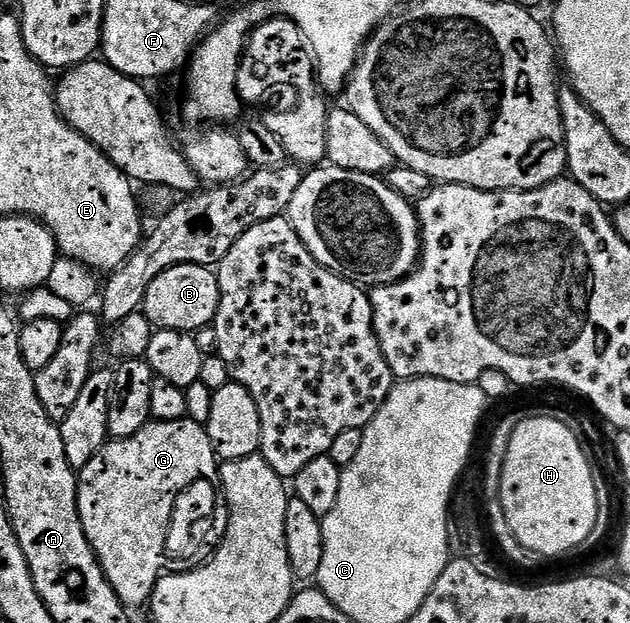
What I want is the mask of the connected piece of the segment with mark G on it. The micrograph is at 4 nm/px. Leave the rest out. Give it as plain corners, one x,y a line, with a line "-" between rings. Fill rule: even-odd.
187,419
182,421
153,421
149,420
147,425
142,426
134,435
129,437
122,437
119,439
109,440
108,444
103,445
100,450
94,455
94,459
90,459
90,463
86,463
86,467
79,470
78,480
76,483
76,502
78,503
78,511
82,519
82,527
86,531
86,539
90,543
90,547
94,551
94,555
100,561
102,571
106,575
106,579
114,591
118,595
118,599
126,607
133,607
132,605
147,606
152,600
152,592
154,587
161,579
165,572
164,559
166,560
165,549
167,547
168,530
174,525
175,501
178,495
182,492
191,490
195,481
200,481
203,477
215,478
218,473
218,458
214,447
210,443
210,435
207,428
200,425
196,421
189,421

